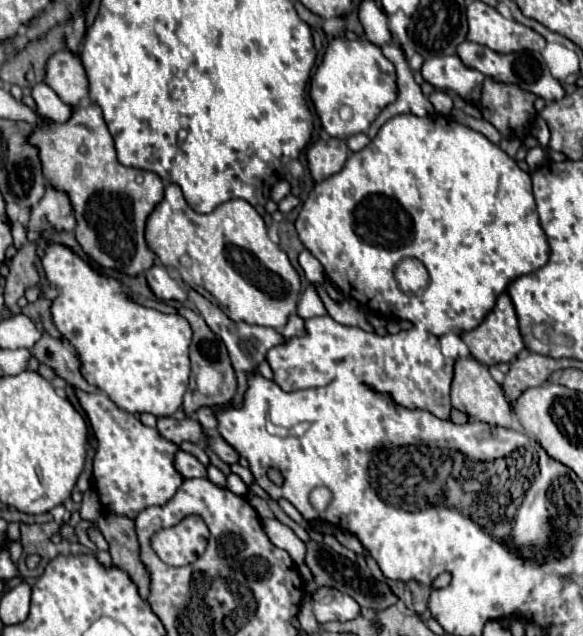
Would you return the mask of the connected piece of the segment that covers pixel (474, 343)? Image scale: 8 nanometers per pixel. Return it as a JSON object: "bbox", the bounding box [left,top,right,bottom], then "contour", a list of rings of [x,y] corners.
{"bbox":[460,292,524,366],"contour":[[[502,292],[496,300],[496,306],[484,316],[484,320],[468,332],[462,332],[460,338],[470,348],[470,354],[484,366],[494,366],[498,362],[512,362],[520,350],[524,350],[524,340],[518,330],[518,320],[514,312],[514,304],[506,292]]]}

